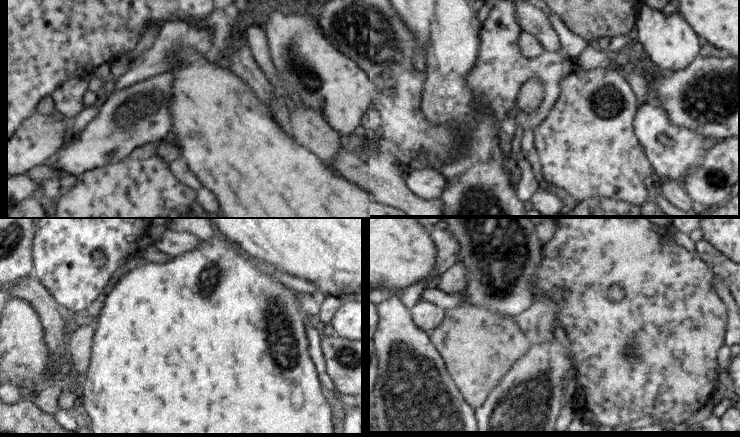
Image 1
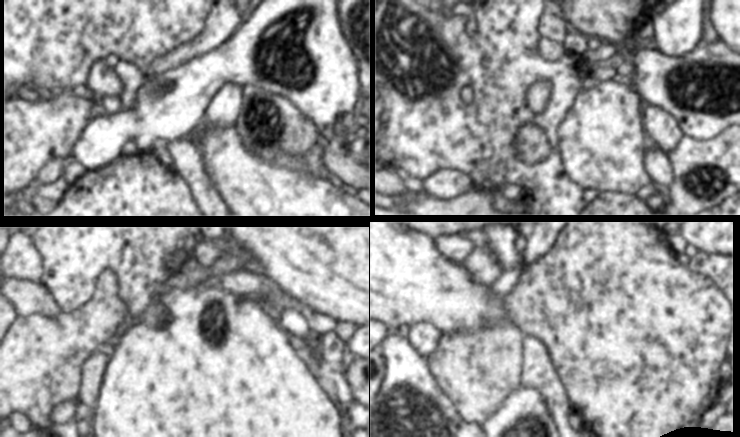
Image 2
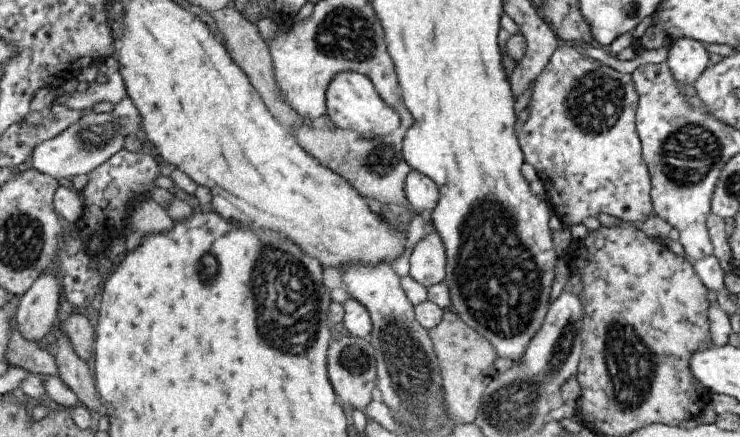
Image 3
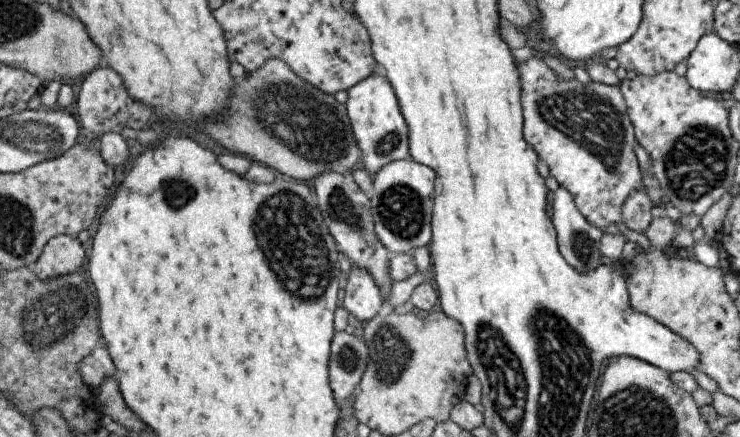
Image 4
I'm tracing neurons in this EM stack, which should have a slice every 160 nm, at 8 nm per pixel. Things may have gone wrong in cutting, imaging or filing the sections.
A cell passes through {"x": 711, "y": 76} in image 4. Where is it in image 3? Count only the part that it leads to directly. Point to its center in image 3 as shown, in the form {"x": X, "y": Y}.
{"x": 686, "y": 59}

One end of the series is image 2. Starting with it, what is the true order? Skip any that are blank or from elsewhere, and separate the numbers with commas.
2, 1, 3, 4

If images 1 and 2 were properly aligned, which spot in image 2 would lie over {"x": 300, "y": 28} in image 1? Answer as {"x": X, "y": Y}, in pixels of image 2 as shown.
{"x": 297, "y": 27}

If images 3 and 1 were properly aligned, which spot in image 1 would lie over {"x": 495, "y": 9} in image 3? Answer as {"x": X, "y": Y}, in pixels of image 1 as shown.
{"x": 493, "y": 5}

